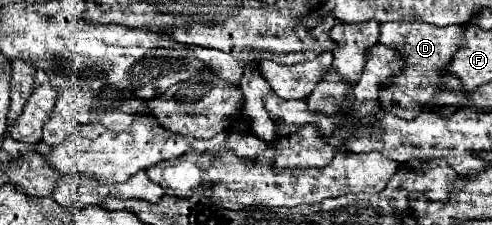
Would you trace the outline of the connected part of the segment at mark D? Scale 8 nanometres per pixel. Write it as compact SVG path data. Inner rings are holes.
M385 22L379 26L379 44L393 48L397 54L405 58L403 70L387 80L387 84L379 90L379 106L389 108L393 106L423 106L427 104L437 90L439 84L445 84L447 90L463 92L461 82L453 76L439 76L439 66L447 66L451 56L463 44L461 26L423 26L423 22Z

